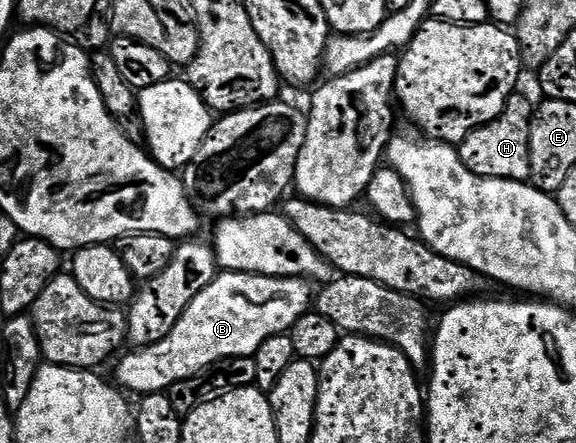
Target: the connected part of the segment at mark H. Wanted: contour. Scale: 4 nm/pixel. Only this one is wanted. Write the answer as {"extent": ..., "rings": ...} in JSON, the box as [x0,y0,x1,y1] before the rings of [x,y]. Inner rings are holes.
{"extent":[457,91,533,182],"rings":[[[519,91],[512,93],[501,115],[497,115],[497,119],[472,131],[457,147],[461,163],[465,163],[465,167],[469,167],[473,175],[506,181],[530,182],[529,131],[531,130],[533,101],[522,97],[521,93]]]}

